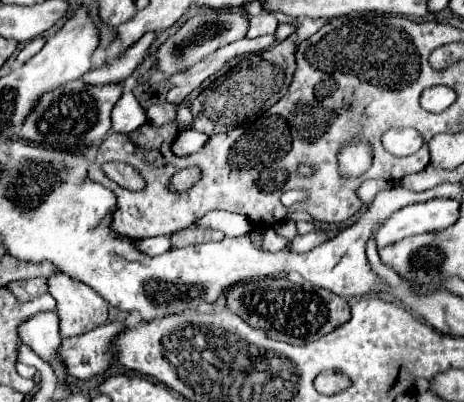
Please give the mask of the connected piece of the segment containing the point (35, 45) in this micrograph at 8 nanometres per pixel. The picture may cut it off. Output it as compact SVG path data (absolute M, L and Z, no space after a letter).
M36 37L36 39L32 39L30 43L26 43L26 47L20 51L20 55L18 55L18 61L20 63L26 63L30 57L34 57L42 47L44 47L44 43L46 43L46 39L44 37Z

